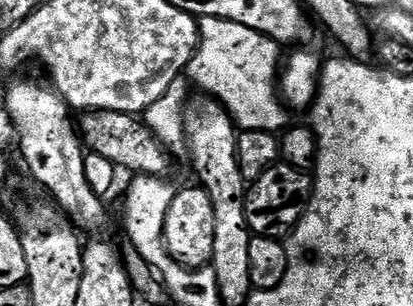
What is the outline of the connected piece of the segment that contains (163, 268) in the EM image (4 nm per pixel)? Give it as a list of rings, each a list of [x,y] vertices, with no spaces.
[[[138,174],[137,179],[129,187],[129,192],[125,195],[125,231],[128,242],[135,245],[135,249],[139,249],[139,253],[148,261],[152,266],[154,272],[159,276],[162,283],[169,285],[174,283],[175,286],[181,287],[201,287],[204,283],[207,285],[215,284],[215,269],[213,266],[198,267],[196,269],[190,269],[184,267],[182,263],[170,262],[169,250],[165,244],[165,222],[167,221],[167,209],[171,209],[171,201],[175,194],[175,187],[172,187],[169,183],[164,183],[164,178],[155,175],[143,175]]]

